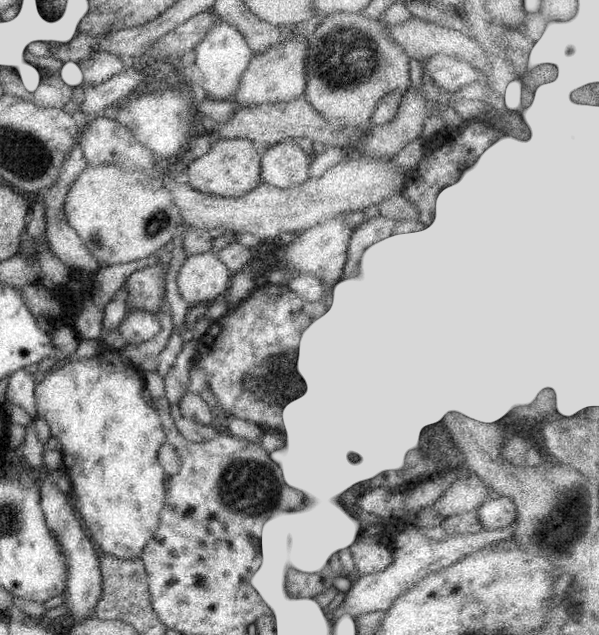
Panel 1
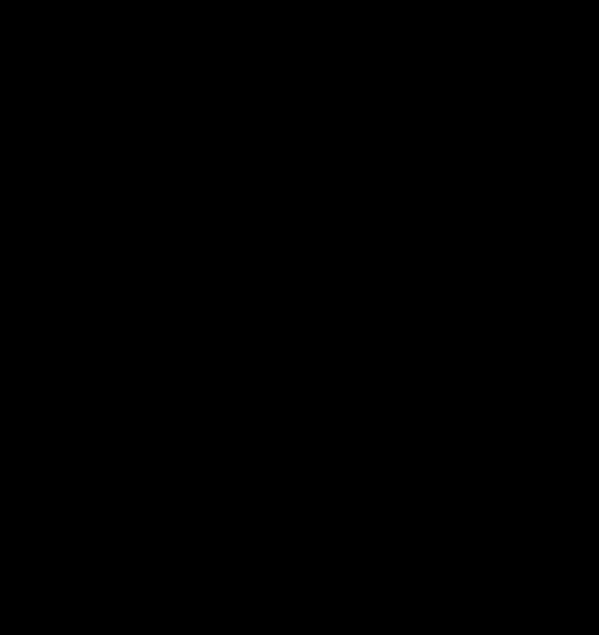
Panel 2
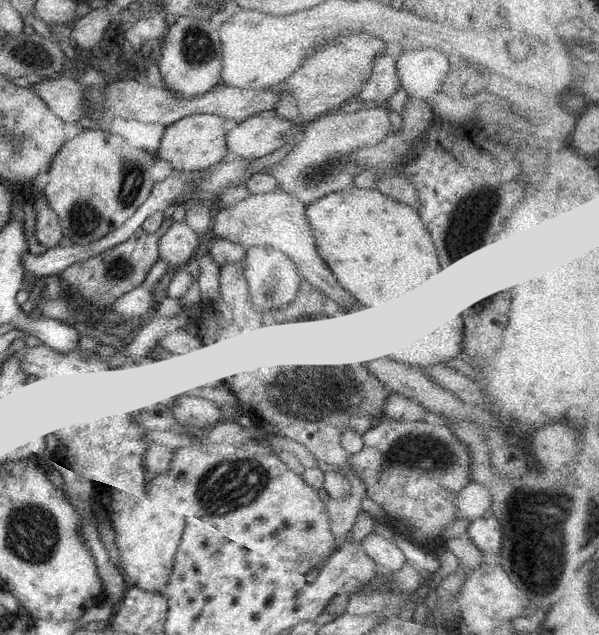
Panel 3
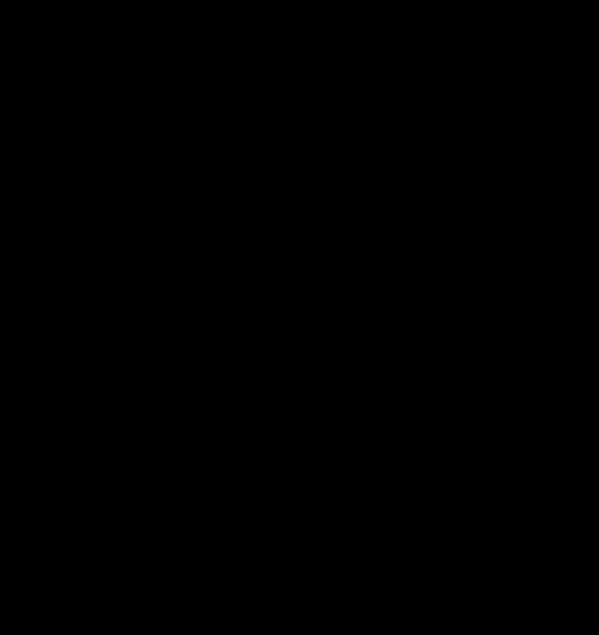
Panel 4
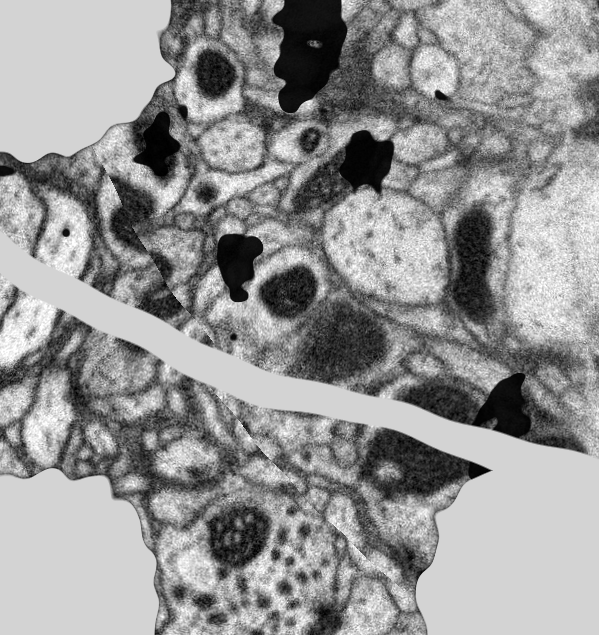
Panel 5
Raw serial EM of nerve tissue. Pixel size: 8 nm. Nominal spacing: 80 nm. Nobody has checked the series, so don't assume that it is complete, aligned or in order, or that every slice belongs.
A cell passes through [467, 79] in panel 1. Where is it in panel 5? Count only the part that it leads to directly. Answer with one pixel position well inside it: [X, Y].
[434, 70]

